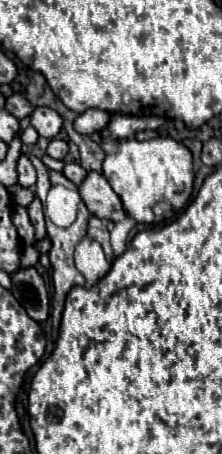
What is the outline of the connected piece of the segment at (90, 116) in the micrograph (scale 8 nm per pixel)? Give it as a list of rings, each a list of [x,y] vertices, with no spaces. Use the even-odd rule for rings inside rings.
[[[87,110],[83,114],[79,114],[73,122],[73,128],[79,132],[79,134],[93,134],[93,132],[101,132],[103,130],[103,124],[107,124],[107,116],[103,110]]]

